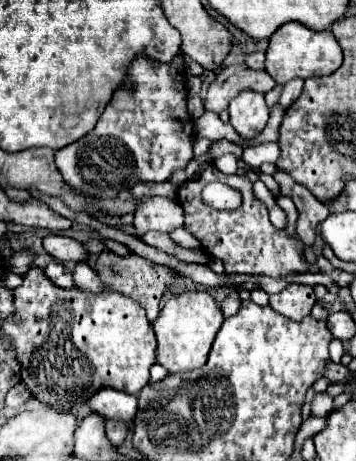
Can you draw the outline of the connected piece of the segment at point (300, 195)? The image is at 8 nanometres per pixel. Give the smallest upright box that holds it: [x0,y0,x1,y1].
[274,171,330,247]

